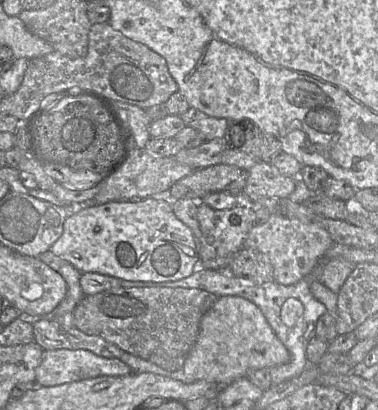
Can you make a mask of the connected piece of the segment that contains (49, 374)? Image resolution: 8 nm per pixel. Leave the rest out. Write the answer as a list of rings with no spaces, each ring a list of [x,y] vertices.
[[[45,350],[35,372],[37,386],[51,387],[99,376],[125,376],[131,373],[120,359],[97,356],[87,350]]]

